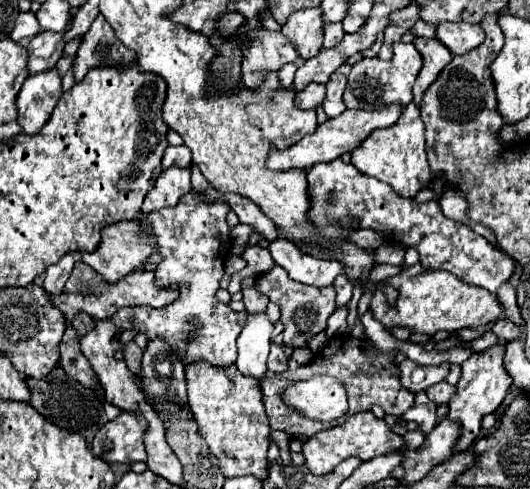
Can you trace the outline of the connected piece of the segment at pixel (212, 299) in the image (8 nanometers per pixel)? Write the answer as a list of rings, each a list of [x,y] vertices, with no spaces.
[[[188,192],[174,208],[154,210],[152,214],[138,216],[142,230],[150,226],[150,232],[154,238],[158,238],[156,252],[162,256],[162,262],[156,268],[156,282],[160,286],[178,284],[180,296],[172,304],[161,308],[121,308],[112,316],[118,334],[136,328],[148,338],[162,336],[184,360],[184,364],[206,360],[214,366],[230,366],[236,362],[236,338],[244,328],[246,312],[234,312],[228,304],[216,300],[218,282],[224,276],[224,258],[230,250],[230,228],[226,224],[228,212],[228,202],[208,202],[204,194]]]

